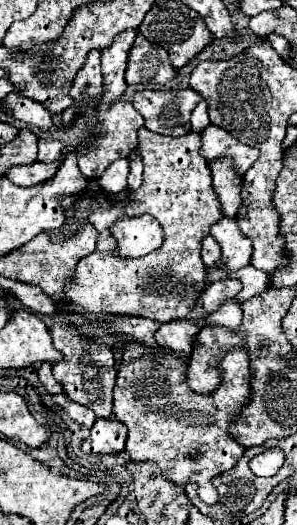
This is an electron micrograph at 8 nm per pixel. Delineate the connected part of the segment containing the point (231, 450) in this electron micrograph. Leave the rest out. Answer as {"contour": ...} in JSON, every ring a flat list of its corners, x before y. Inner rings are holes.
{"contour":[[127,343,113,387,113,415,129,429,125,451,131,461,155,463,173,483,197,483,201,499,213,505,217,491,211,487,211,477,235,467,245,451,229,435,229,427,251,401,251,361,245,345,229,349,217,365,221,383,207,395,189,391,187,365,189,355,181,359,159,347,137,351,137,345]]}

